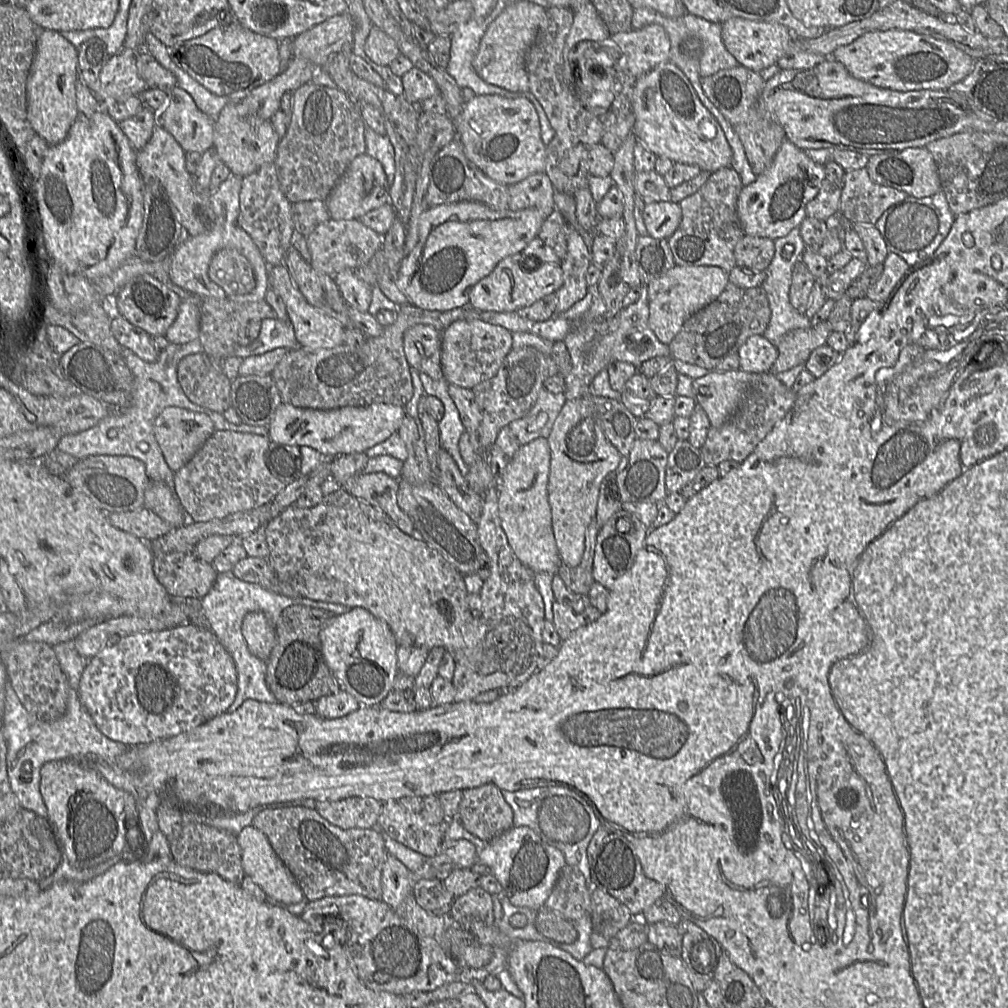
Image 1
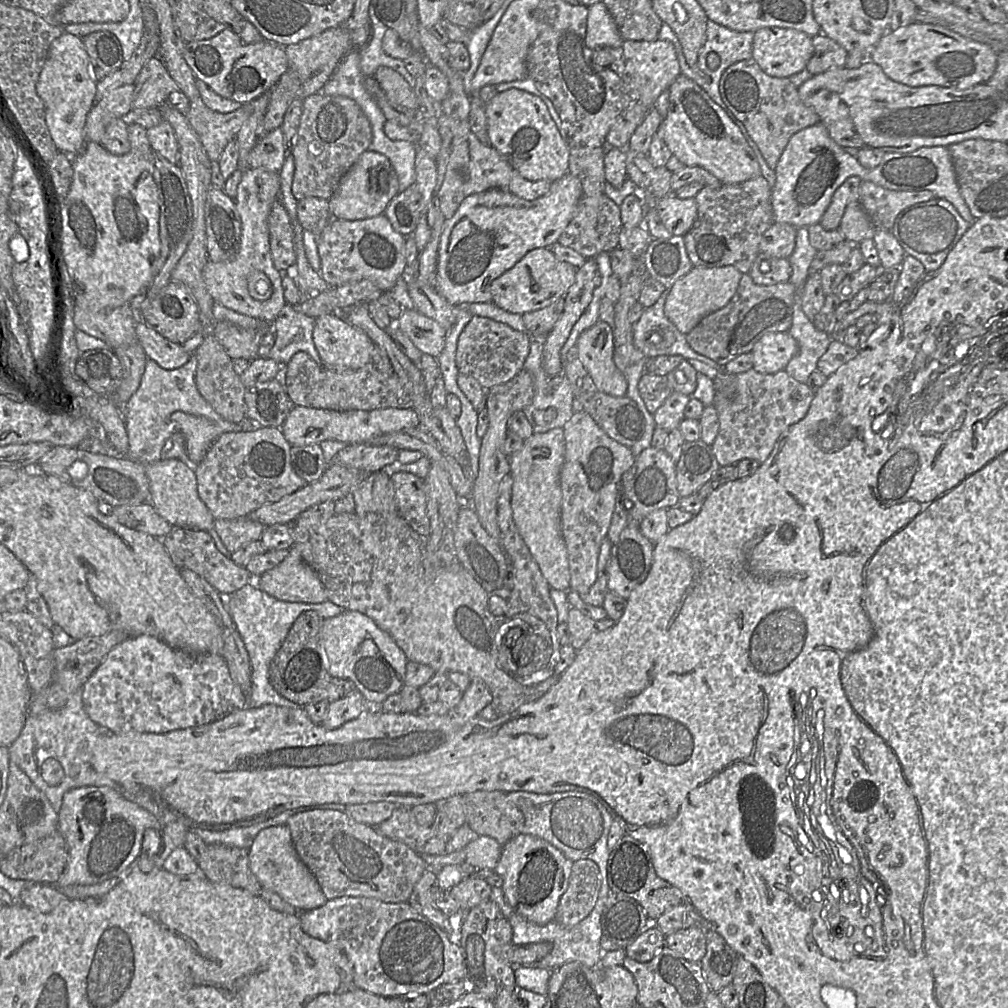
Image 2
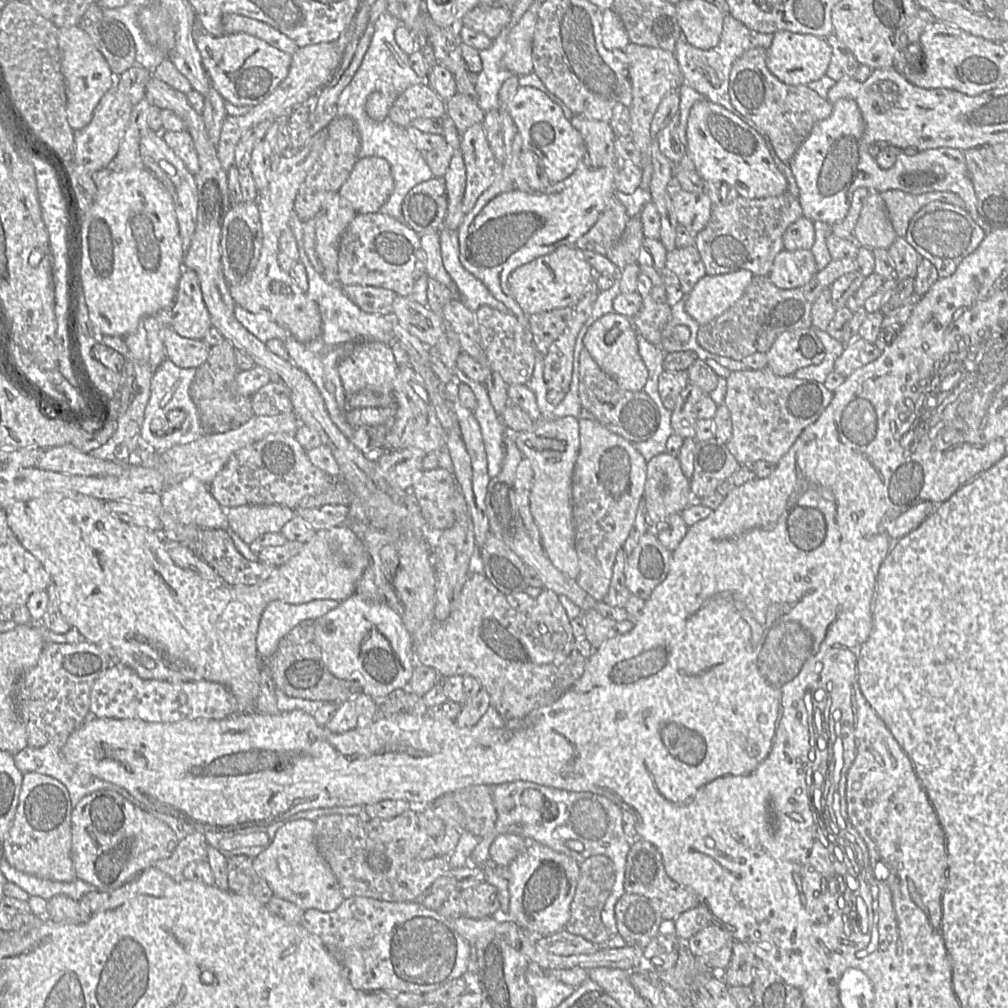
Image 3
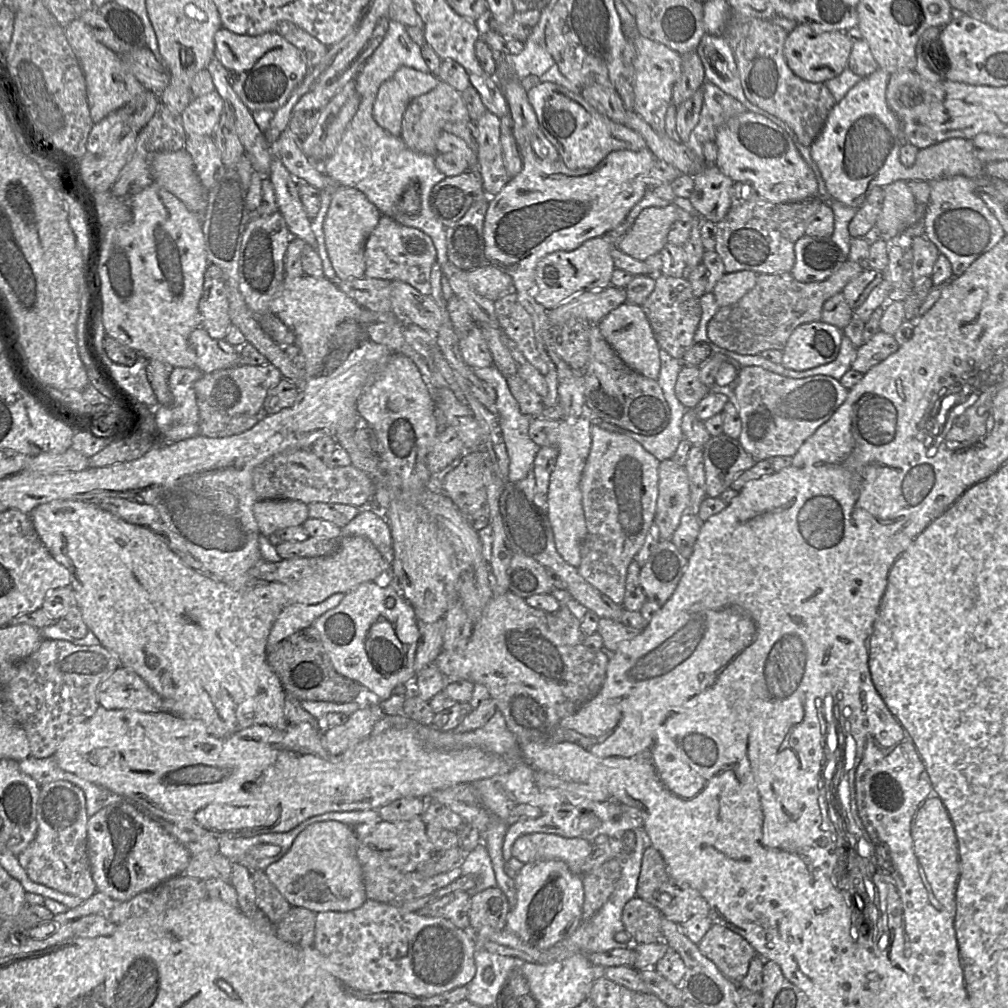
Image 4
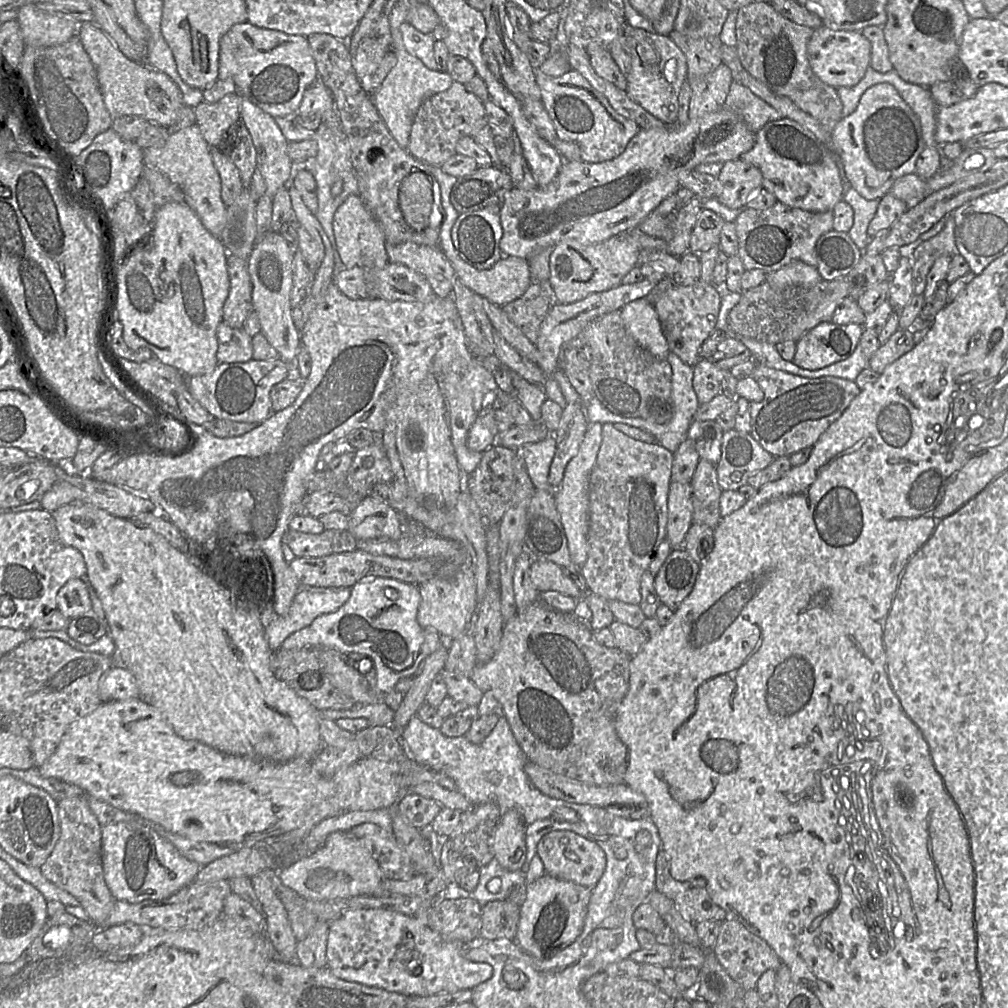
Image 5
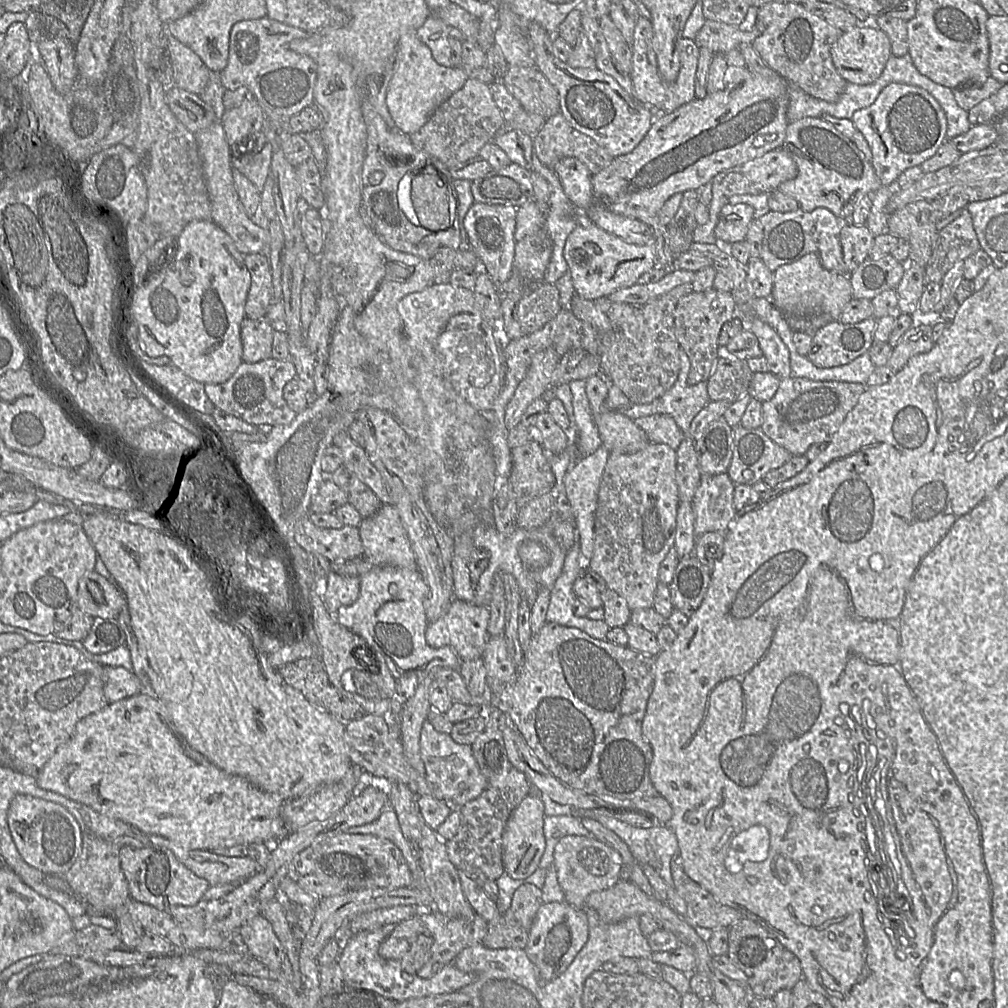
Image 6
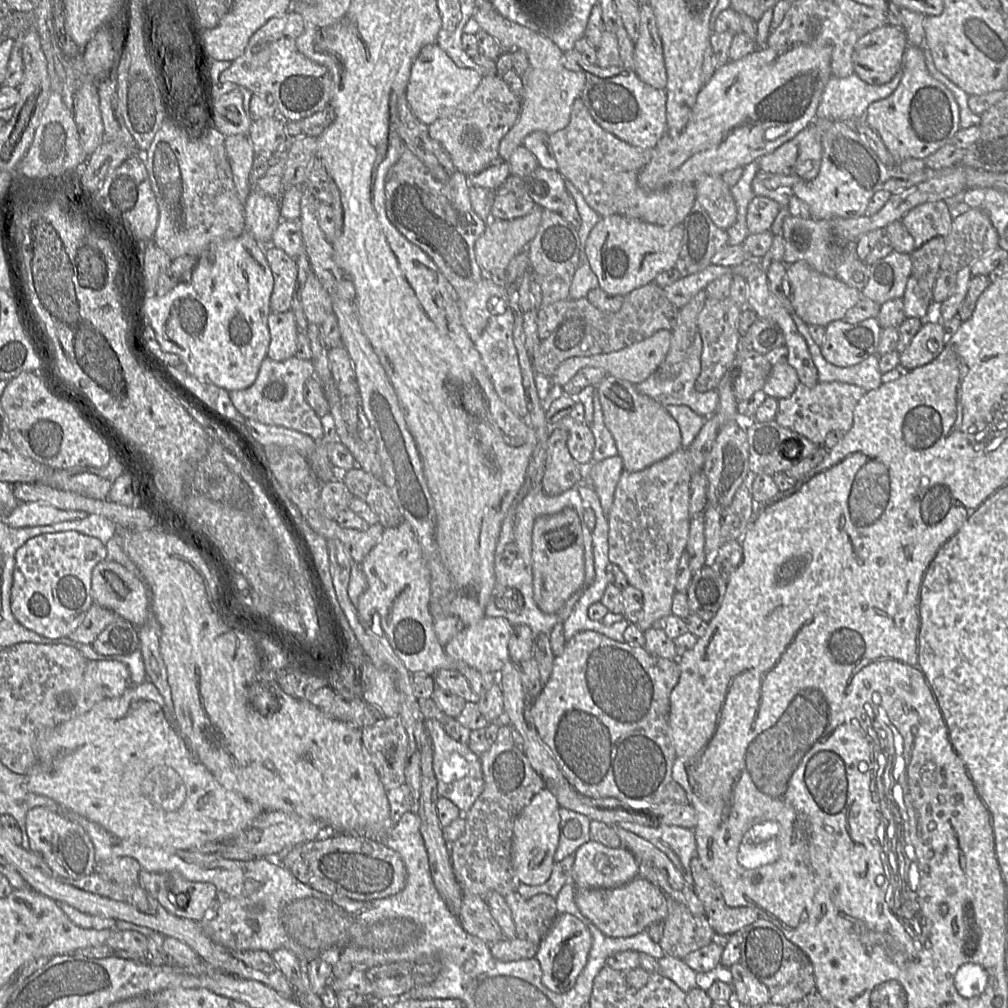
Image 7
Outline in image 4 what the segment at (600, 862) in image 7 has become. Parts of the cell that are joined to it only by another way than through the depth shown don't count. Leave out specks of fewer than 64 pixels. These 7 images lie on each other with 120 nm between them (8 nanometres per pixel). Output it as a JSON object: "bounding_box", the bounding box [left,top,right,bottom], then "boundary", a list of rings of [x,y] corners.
{"bounding_box":[512,833,592,876],"boundary":[[[548,833],[525,834],[512,846],[512,856],[522,863],[561,860],[579,876],[583,876],[585,862],[592,852],[591,844],[583,838],[565,838]]]}

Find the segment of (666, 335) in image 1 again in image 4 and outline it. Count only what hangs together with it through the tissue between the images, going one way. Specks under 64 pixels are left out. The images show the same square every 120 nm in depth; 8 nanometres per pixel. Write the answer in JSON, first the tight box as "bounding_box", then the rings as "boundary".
{"bounding_box":[712,271,758,308],"boundary":[[[739,271],[726,273],[715,284],[712,294],[720,308],[727,307],[748,293],[756,284],[758,273]]]}

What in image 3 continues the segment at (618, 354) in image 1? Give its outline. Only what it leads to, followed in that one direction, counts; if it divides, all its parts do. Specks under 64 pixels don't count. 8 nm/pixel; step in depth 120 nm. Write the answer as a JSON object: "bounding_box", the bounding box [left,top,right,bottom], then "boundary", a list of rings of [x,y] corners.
{"bounding_box":[659,300,719,360],"boundary":[[[681,300],[672,306],[671,317],[662,330],[662,341],[659,346],[665,353],[692,350],[699,360],[719,356],[702,348],[697,341],[700,324],[684,309]]]}

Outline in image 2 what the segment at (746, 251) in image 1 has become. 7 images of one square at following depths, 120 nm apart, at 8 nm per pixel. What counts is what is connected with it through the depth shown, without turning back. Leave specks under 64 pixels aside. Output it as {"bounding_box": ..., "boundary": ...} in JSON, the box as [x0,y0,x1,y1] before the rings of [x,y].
{"bounding_box":[760,223,797,258],"boundary":[[[774,223],[762,236],[760,254],[788,258],[795,249],[797,230],[787,223]]]}

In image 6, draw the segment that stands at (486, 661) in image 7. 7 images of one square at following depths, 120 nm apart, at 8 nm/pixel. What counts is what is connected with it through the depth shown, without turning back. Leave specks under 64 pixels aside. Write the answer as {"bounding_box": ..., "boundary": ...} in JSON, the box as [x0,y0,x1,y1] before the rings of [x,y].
{"bounding_box":[425,598,491,660],"boundary":[[[454,598],[447,612],[428,624],[425,638],[433,648],[449,646],[462,660],[482,658],[491,635],[488,632],[490,612],[486,606],[477,606]]]}

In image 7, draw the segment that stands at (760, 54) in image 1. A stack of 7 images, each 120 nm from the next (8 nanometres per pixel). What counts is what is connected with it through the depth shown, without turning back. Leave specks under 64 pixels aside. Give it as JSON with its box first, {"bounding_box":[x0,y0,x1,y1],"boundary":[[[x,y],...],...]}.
{"bounding_box":[853,25,908,85],"boundary":[[[886,25],[858,38],[853,54],[853,73],[870,85],[889,82],[902,69],[908,42],[904,31]]]}

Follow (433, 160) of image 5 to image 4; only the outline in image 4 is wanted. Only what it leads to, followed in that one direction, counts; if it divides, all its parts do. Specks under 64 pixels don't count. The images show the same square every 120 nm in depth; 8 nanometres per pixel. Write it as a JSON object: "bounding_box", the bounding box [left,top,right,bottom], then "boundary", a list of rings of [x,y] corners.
{"bounding_box":[400,82,469,157],"boundary":[[[440,82],[433,90],[409,103],[403,115],[400,138],[412,151],[434,157],[438,153],[436,142],[444,132],[444,126],[448,123],[469,121],[469,113],[461,92],[449,84]]]}

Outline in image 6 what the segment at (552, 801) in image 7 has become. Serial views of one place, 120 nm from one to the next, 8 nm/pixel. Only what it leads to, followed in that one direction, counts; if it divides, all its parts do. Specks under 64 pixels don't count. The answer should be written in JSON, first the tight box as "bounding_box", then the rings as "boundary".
{"bounding_box":[502,795,546,880],"boundary":[[[528,795],[510,815],[502,835],[502,861],[505,872],[515,880],[524,880],[538,868],[546,849],[543,831],[544,804],[537,795]]]}

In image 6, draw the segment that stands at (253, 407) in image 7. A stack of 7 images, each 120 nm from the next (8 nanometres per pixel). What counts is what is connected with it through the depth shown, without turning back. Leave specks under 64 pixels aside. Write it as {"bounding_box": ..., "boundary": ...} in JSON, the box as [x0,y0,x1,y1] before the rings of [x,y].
{"bounding_box":[204,357,297,427],"boundary":[[[270,357],[257,363],[242,362],[227,381],[205,384],[204,390],[215,407],[223,412],[258,427],[273,427],[289,424],[297,415],[283,398],[284,386],[295,377],[296,369],[291,360]]]}

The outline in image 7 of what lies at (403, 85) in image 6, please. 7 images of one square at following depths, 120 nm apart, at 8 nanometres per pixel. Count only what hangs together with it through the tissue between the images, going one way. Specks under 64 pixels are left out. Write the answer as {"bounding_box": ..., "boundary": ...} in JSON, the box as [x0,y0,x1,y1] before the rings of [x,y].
{"bounding_box":[405,44,483,125],"boundary":[[[437,44],[423,47],[411,67],[405,96],[413,115],[426,125],[451,114],[479,86],[483,76],[476,70],[459,67]]]}

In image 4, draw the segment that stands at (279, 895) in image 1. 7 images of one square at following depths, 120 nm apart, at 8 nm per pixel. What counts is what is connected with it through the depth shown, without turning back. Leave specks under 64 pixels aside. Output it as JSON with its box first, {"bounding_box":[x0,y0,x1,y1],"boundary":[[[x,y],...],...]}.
{"bounding_box":[264,820,368,913],"boundary":[[[334,820],[315,822],[301,831],[290,849],[264,872],[291,906],[304,907],[315,913],[357,909],[368,899],[362,868],[356,855],[358,844],[359,839],[353,826]]]}

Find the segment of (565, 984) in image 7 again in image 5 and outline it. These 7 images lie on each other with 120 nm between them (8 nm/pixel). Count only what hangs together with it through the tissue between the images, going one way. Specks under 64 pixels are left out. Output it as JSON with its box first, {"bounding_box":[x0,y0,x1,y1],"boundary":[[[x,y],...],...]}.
{"bounding_box":[515,874,591,959],"boundary":[[[544,874],[526,884],[526,899],[520,906],[515,943],[529,955],[544,959],[574,942],[583,930],[591,889]]]}

